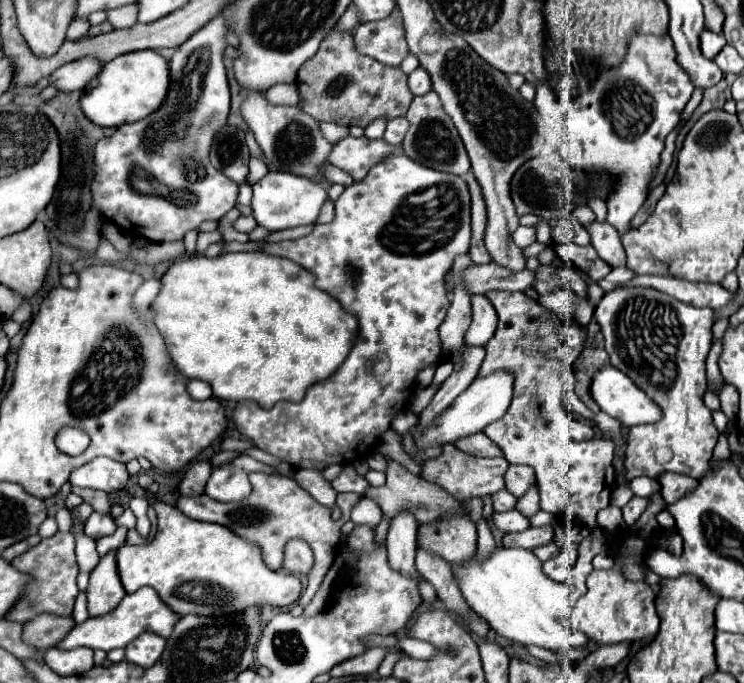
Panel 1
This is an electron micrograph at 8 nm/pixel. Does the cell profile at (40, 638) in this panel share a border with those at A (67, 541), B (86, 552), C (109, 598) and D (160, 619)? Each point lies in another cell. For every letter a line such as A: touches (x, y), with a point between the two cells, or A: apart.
A: touches (48, 612)
B: apart
C: apart
D: touches (64, 635)

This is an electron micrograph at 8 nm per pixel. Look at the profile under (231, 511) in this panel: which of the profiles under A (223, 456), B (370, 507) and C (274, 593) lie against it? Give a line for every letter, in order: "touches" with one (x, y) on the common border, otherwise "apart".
A: apart
B: touches (352, 507)
C: touches (217, 523)

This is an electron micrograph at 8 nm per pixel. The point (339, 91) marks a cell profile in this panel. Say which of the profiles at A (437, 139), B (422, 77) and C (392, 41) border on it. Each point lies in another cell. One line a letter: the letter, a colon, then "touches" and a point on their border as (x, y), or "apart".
A: touches (408, 107)
B: touches (409, 87)
C: touches (369, 56)

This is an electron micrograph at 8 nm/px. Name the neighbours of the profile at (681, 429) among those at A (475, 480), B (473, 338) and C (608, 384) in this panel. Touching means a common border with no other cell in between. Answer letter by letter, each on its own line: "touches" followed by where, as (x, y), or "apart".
A: apart
B: apart
C: touches (643, 391)

